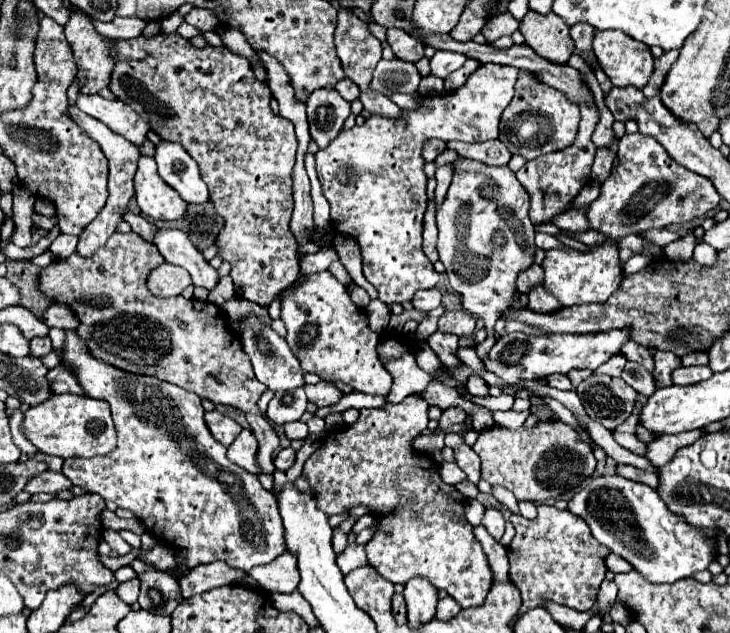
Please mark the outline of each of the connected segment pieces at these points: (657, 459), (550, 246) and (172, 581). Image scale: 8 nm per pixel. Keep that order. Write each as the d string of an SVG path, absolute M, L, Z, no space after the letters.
M696 430L696 432L684 432L684 436L660 436L654 442L648 444L644 458L648 458L648 462L656 468L668 464L668 460L674 458L678 448L690 446L692 442L696 442L700 436L704 436L706 430Z
M536 232L536 246L540 248L540 250L544 250L544 252L548 252L548 250L560 250L560 248L564 248L564 244L558 240L558 238L554 238L554 236L550 236L550 234L544 234L544 232Z
M146 570L136 578L140 580L138 604L142 610L170 616L174 608L182 602L180 586L174 576L158 570Z

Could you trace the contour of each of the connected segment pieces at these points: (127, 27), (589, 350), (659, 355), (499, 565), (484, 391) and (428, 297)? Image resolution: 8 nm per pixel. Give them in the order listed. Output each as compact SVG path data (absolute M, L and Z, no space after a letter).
M116 16L116 20L112 22L104 23L99 20L92 19L94 28L98 28L98 32L104 36L104 38L134 38L134 36L140 36L146 22L140 20L140 18L120 18Z
M610 330L602 334L592 336L576 336L576 334L546 334L546 336L524 336L520 332L516 334L504 334L496 340L496 344L490 348L488 356L482 358L482 364L488 372L496 374L508 384L516 384L520 380L538 380L546 378L554 372L568 374L574 368L590 368L596 370L600 364L610 360L610 356L620 352L620 344L626 344L630 340L628 332L624 330Z
M654 352L654 382L658 388L672 386L672 370L680 366L680 358L672 352Z
M474 526L474 536L476 540L482 544L486 556L488 556L488 562L490 562L490 568L494 572L494 580L496 576L508 576L508 558L506 558L506 548L500 546L488 532L484 526Z
M472 376L468 382L466 382L466 388L472 396L488 396L488 386L482 382L480 376Z
M430 288L430 290L420 290L414 294L412 298L412 306L414 310L418 312L430 312L434 308L440 306L440 300L442 300L442 294L436 290L436 288Z

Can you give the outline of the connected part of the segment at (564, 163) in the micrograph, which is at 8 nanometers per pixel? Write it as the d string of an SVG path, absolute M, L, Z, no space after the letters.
M582 104L580 116L582 116L580 132L568 148L564 148L560 152L552 152L548 156L538 156L538 158L526 162L516 172L520 184L530 194L530 220L534 226L548 224L554 220L554 216L566 212L572 206L574 198L580 194L580 190L590 182L590 168L594 162L594 154L596 154L596 146L592 144L590 138L592 138L596 124L600 122L600 110L598 110L598 106Z

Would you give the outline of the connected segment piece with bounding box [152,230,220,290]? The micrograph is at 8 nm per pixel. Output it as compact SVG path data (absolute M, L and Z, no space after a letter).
M156 230L152 244L162 254L164 262L184 268L192 276L194 286L214 290L220 276L202 256L202 252L180 230Z

